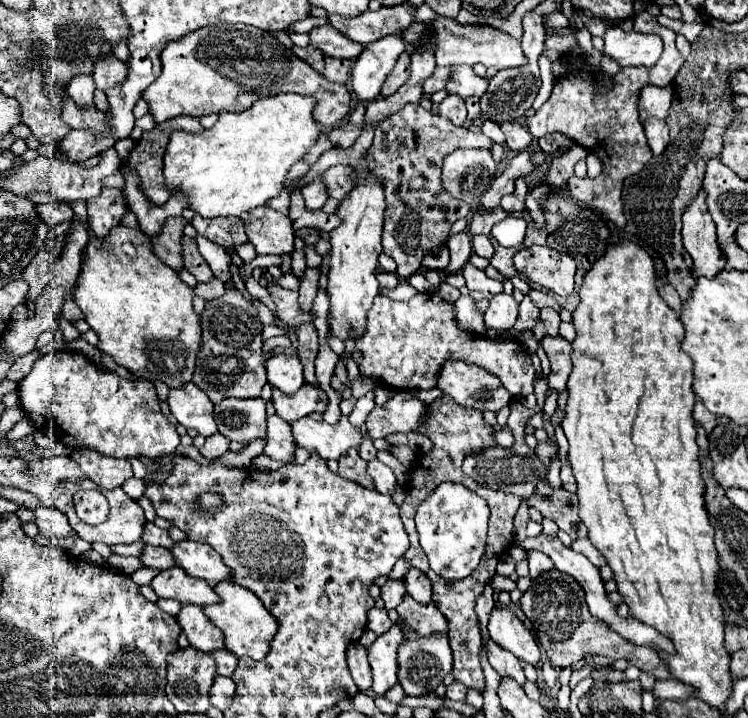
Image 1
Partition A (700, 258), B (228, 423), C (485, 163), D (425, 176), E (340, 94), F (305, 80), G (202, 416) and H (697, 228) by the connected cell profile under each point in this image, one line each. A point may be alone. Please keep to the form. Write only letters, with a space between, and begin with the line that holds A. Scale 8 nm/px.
A H
B
C
D
E F
G

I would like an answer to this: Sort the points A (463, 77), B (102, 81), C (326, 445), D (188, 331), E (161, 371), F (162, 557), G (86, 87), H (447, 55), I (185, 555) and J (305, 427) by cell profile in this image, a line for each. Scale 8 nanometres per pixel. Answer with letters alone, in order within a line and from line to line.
A
B
C J
D E
F
G
H
I

